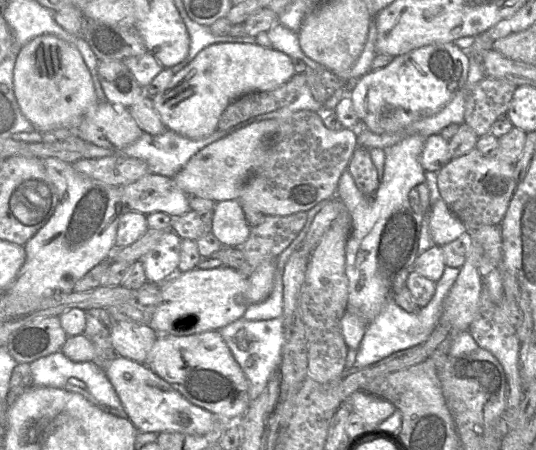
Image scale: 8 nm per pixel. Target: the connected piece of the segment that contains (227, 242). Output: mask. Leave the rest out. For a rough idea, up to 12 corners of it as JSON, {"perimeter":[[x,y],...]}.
{"perimeter":[[238,200],[220,201],[212,233],[224,247],[240,247],[251,230]]}

